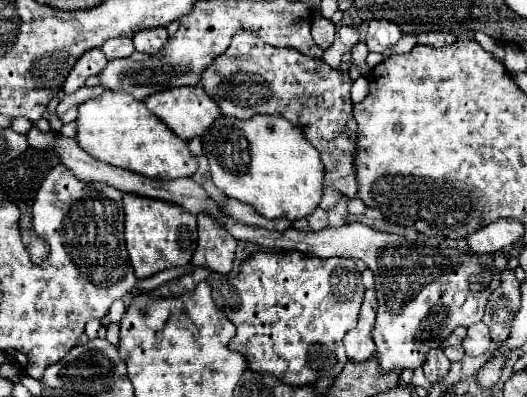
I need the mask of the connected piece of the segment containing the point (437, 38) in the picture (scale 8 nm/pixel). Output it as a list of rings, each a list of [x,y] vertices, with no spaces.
[[[426,32],[426,34],[418,34],[418,44],[424,44],[424,46],[448,46],[456,42],[456,36],[454,34],[444,34],[444,32]]]

